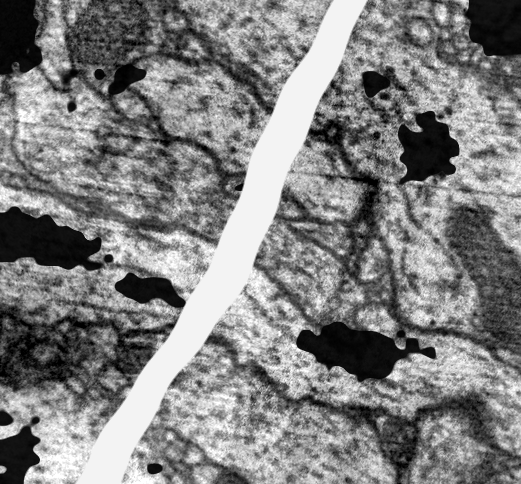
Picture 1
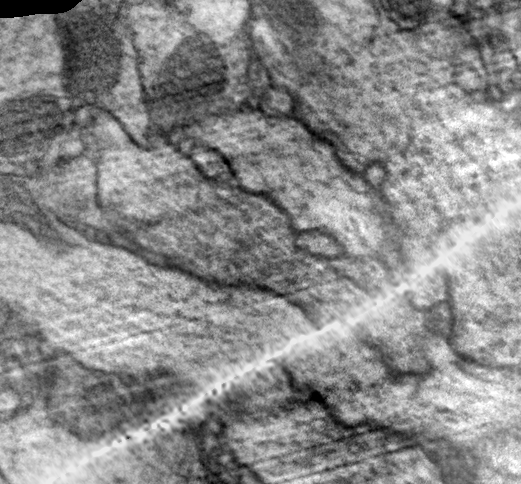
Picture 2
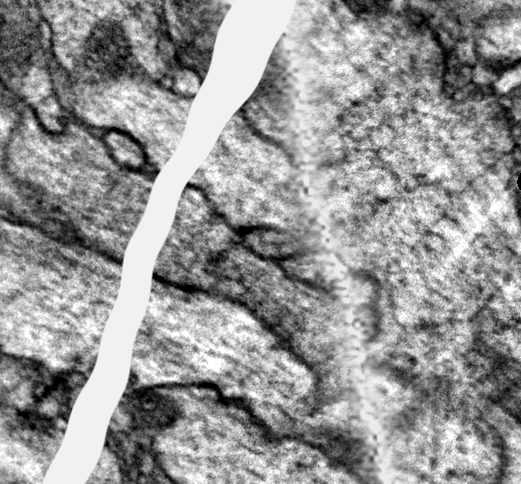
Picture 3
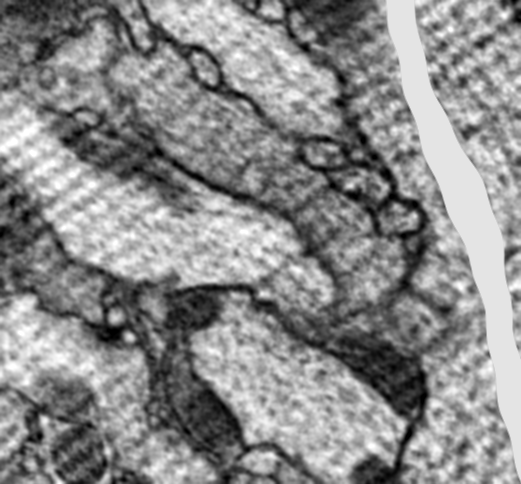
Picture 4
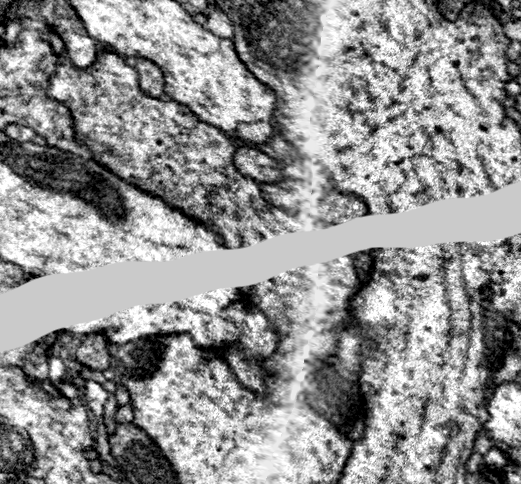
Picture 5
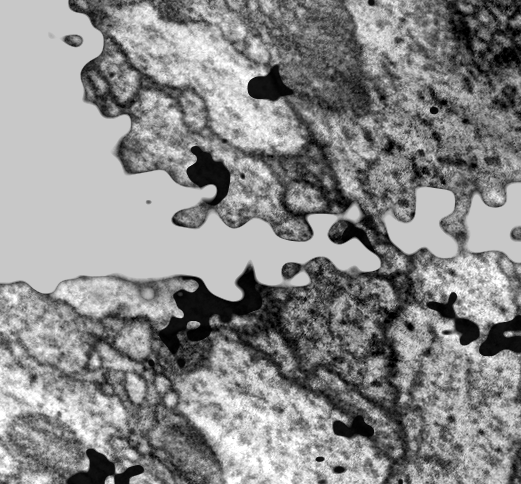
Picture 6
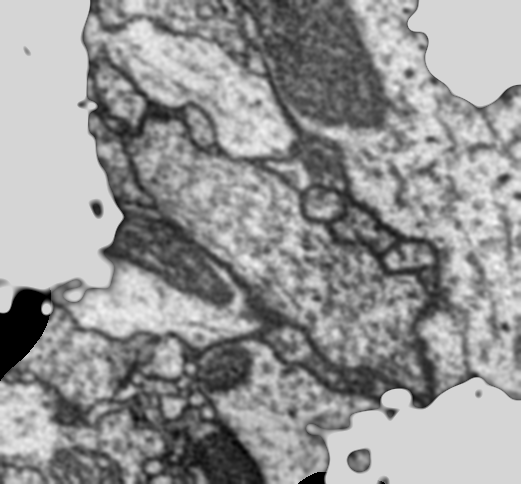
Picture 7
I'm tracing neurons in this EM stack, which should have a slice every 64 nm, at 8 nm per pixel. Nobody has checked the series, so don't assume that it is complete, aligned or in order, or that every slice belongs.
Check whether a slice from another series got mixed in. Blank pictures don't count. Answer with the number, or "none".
none

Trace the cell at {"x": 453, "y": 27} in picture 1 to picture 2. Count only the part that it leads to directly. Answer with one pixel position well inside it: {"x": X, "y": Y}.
{"x": 505, "y": 62}

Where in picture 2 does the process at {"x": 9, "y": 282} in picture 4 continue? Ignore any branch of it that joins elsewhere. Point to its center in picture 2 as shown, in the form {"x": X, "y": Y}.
{"x": 10, "y": 348}

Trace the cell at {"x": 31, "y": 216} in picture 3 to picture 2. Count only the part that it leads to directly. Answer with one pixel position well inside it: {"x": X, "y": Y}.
{"x": 69, "y": 190}

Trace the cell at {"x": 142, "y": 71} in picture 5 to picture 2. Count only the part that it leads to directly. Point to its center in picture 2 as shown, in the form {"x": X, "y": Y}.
{"x": 210, "y": 162}

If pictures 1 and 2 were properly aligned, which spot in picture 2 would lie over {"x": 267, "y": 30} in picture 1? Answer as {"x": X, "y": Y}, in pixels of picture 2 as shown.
{"x": 345, "y": 88}

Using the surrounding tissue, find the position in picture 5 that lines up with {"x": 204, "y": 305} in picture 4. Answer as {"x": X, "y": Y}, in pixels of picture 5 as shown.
{"x": 142, "y": 357}

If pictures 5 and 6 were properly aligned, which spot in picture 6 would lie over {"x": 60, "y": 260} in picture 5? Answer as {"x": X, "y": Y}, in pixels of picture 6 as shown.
{"x": 110, "y": 302}

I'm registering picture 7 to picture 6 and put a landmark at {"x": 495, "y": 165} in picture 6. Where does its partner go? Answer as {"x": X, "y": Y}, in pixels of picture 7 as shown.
{"x": 506, "y": 150}

